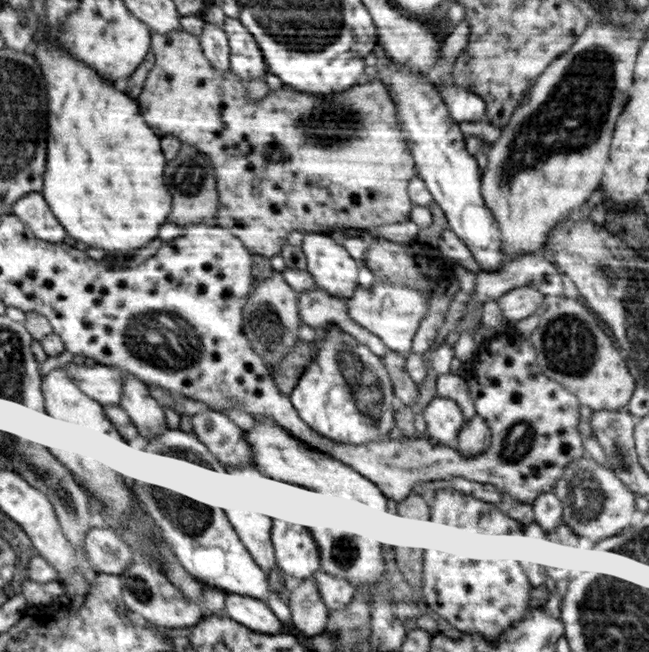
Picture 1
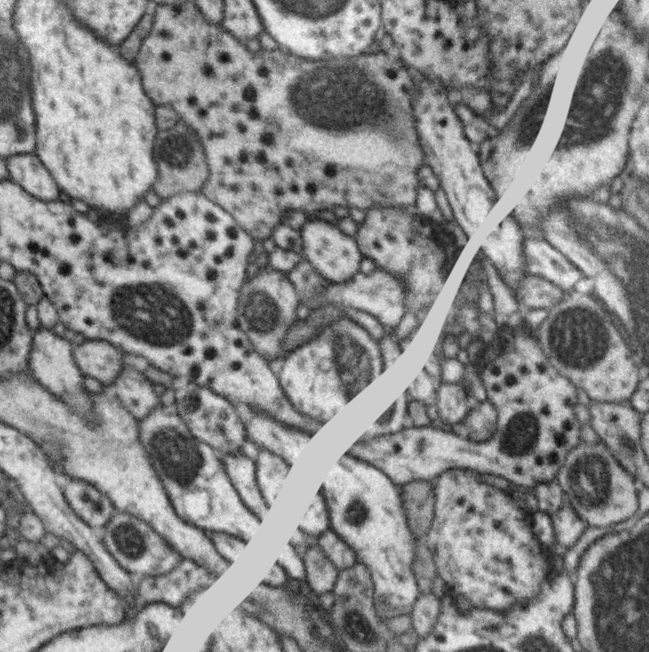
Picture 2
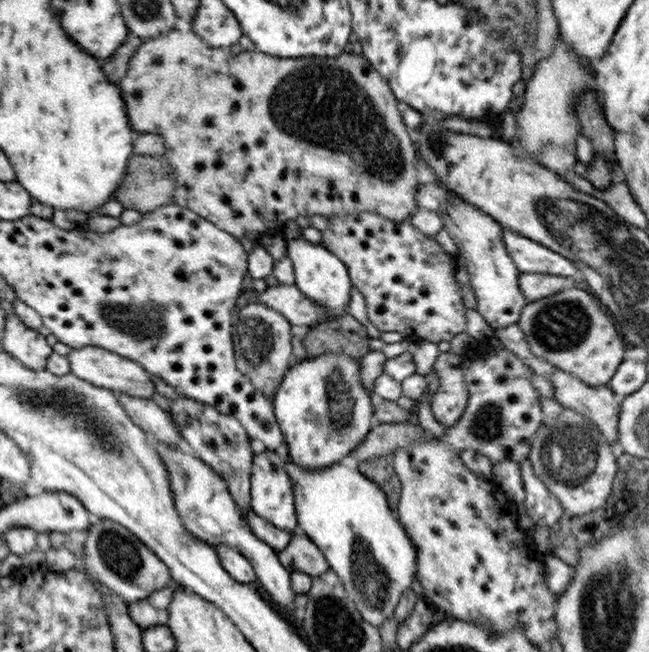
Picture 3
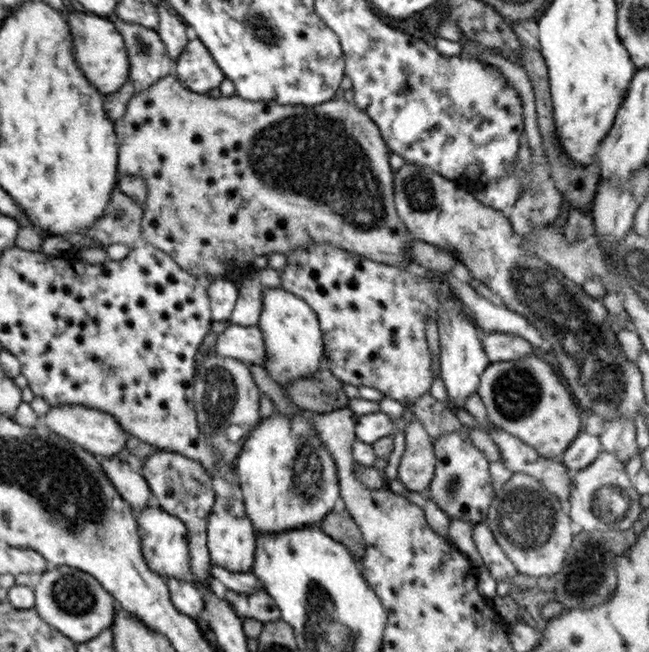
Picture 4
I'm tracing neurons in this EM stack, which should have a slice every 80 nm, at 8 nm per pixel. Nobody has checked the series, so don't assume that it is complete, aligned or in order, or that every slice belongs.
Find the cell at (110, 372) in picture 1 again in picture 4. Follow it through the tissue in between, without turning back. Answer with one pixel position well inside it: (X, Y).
(96, 431)

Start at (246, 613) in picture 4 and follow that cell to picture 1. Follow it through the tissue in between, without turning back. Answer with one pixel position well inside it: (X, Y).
(338, 593)

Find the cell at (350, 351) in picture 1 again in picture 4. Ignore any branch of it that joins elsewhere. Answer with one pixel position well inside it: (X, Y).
(287, 478)

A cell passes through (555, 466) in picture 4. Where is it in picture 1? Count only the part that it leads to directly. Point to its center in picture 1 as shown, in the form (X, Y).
(615, 430)

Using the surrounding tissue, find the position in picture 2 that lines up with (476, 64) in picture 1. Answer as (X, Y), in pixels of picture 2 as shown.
(479, 52)

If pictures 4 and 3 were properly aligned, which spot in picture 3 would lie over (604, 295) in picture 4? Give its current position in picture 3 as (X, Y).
(642, 224)

